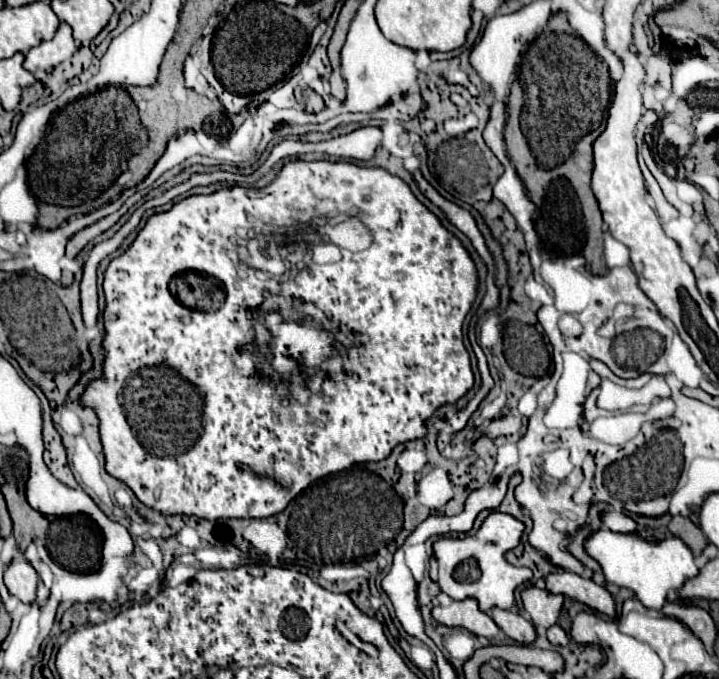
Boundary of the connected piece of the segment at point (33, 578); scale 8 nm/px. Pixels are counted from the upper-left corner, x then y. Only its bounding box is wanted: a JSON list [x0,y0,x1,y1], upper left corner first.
[3,561,39,603]

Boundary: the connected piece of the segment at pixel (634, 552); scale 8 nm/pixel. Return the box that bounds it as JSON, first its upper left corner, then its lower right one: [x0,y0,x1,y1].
[585,527,699,609]

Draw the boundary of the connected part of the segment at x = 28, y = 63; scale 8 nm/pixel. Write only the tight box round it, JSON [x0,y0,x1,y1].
[23,23,75,73]

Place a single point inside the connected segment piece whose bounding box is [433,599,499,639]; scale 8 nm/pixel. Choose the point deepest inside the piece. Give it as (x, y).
(466, 613)

